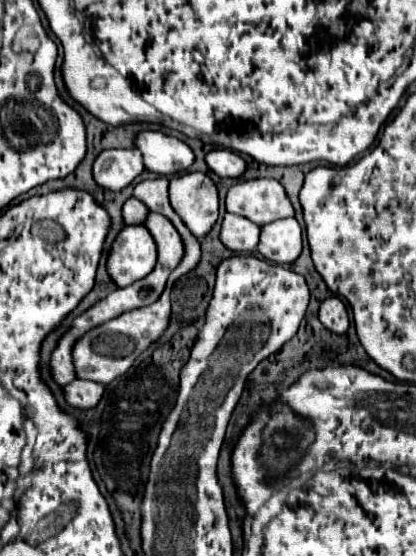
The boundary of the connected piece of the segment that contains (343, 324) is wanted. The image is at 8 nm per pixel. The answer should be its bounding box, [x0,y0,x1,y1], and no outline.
[320,296,350,334]

